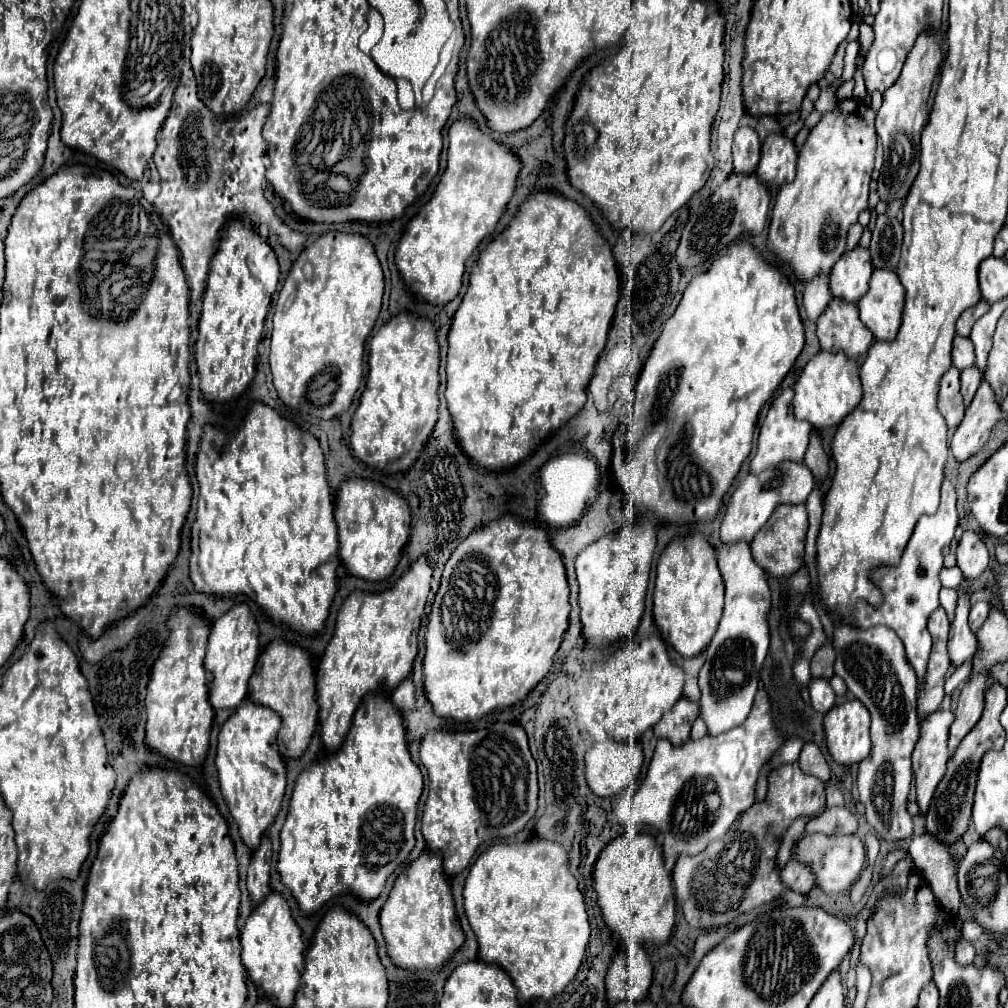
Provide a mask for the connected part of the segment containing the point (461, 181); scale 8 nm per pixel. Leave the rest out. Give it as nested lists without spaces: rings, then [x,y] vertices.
[[[459,119],[449,127],[447,169],[433,199],[411,219],[395,251],[395,263],[407,289],[431,305],[447,305],[459,293],[465,261],[495,231],[509,199],[515,195],[519,169],[521,161],[481,133],[471,119]]]

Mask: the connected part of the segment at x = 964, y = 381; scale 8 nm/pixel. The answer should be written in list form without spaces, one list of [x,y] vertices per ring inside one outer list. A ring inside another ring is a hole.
[[[975,365],[961,371],[961,393],[965,397],[965,405],[969,405],[969,401],[975,397],[975,391],[981,385],[981,381],[983,381],[983,373]]]

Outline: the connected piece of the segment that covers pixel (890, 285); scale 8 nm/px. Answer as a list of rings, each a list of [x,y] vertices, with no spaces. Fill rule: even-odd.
[[[875,269],[869,281],[869,291],[857,303],[859,317],[863,325],[873,333],[877,341],[891,341],[897,337],[901,327],[901,313],[903,313],[903,285],[899,285],[899,277],[895,271]]]

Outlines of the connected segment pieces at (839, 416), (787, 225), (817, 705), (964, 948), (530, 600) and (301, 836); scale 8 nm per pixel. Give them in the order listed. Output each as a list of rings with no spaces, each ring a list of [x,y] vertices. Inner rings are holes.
[[[819,351],[801,371],[799,381],[795,383],[795,397],[791,405],[795,417],[809,421],[815,429],[825,429],[839,425],[859,405],[861,397],[863,389],[859,381],[857,361],[851,361],[851,357],[845,353]]]
[[[857,99],[853,103],[841,103],[835,111],[823,115],[821,121],[811,129],[807,143],[799,153],[795,179],[783,185],[777,193],[767,235],[767,247],[775,257],[793,269],[799,281],[809,283],[813,277],[829,275],[835,261],[845,253],[849,227],[857,223],[859,213],[869,207],[869,181],[875,163],[875,145],[875,111]]]
[[[813,679],[809,685],[809,695],[811,695],[813,709],[823,715],[835,705],[835,699],[837,699],[837,695],[827,679]]]
[[[963,939],[959,949],[957,949],[957,961],[959,963],[971,963],[973,959],[975,959],[975,947]]]
[[[507,515],[507,517],[501,517],[499,521],[493,521],[491,525],[485,525],[483,529],[477,529],[475,533],[471,533],[471,537],[467,537],[467,541],[463,541],[463,545],[459,545],[459,549],[455,549],[455,553],[451,555],[451,559],[447,561],[447,565],[443,569],[441,587],[435,595],[435,603],[433,603],[433,609],[429,615],[429,623],[427,623],[425,659],[423,659],[423,687],[425,687],[425,695],[427,695],[429,703],[433,705],[433,711],[439,717],[449,717],[455,721],[477,721],[495,709],[507,709],[507,707],[523,701],[531,693],[531,689],[551,669],[553,655],[557,653],[557,649],[563,641],[563,633],[567,631],[569,611],[571,611],[571,605],[569,605],[569,583],[567,583],[565,567],[563,567],[561,555],[551,547],[549,537],[543,529],[533,527],[529,523],[523,523],[523,521]]]
[[[383,695],[367,697],[355,711],[355,725],[351,725],[343,747],[315,761],[295,781],[289,815],[281,829],[277,871],[283,885],[297,899],[299,909],[313,915],[327,899],[343,893],[353,893],[367,903],[375,901],[385,889],[387,877],[415,847],[413,827],[421,793],[423,775],[411,761],[401,713]]]

